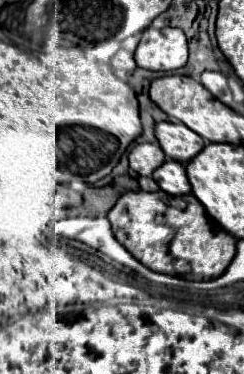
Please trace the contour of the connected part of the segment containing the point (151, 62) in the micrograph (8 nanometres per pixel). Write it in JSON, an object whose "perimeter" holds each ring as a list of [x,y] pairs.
{"perimeter":[[[145,29],[135,51],[139,67],[149,71],[173,71],[187,63],[187,39],[181,29]]]}

